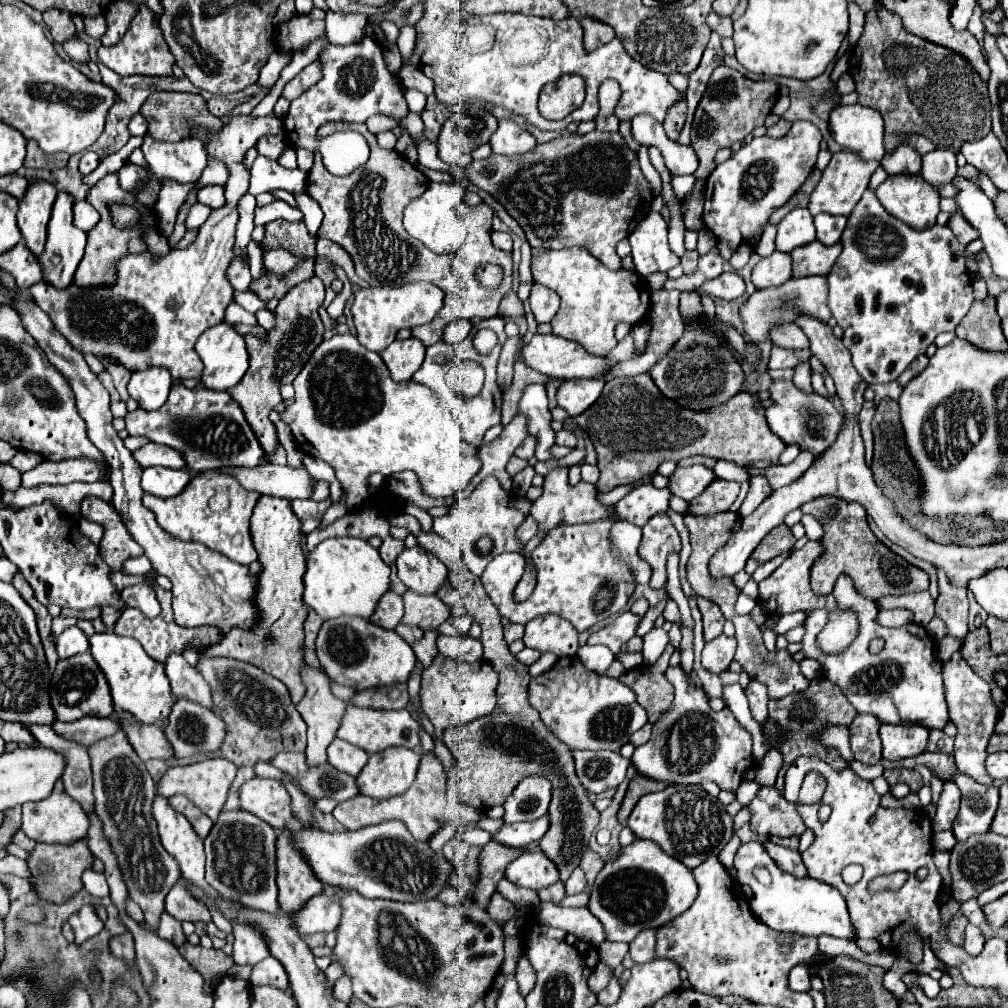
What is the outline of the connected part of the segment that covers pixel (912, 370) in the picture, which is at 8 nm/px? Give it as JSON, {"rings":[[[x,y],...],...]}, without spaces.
{"rings":[[[927,354],[917,356],[917,358],[915,358],[915,360],[913,360],[913,362],[907,366],[907,370],[905,370],[905,372],[903,372],[903,374],[897,378],[897,382],[899,382],[901,386],[905,386],[905,384],[907,384],[911,378],[915,378],[915,376],[917,376],[917,374],[919,374],[919,372],[921,372],[925,366],[927,366],[927,360],[929,360],[929,358],[927,358]]]}

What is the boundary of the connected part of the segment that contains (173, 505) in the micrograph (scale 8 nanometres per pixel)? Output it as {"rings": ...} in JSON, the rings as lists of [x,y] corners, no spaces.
{"rings":[[[205,472],[205,476],[195,476],[189,486],[173,498],[157,498],[153,494],[143,494],[143,506],[157,516],[157,524],[181,540],[191,540],[215,550],[237,564],[251,564],[257,560],[249,536],[249,518],[261,494],[241,488],[231,476],[217,476],[217,472]]]}

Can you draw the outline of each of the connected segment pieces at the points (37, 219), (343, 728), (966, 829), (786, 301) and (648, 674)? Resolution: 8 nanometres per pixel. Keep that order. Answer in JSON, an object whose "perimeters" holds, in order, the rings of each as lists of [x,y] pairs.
{"perimeters":[[[[33,182],[19,202],[17,224],[23,234],[27,248],[41,256],[47,242],[47,222],[51,218],[51,208],[55,202],[57,190],[49,182]]],[[[353,704],[347,706],[345,716],[341,720],[341,726],[337,730],[337,738],[351,742],[359,748],[363,748],[365,752],[373,754],[379,752],[383,748],[389,746],[405,746],[405,748],[419,748],[419,724],[413,720],[411,712],[407,710],[393,710],[393,712],[385,712],[385,710],[371,710],[371,708],[357,708]]],[[[965,774],[953,780],[961,790],[961,810],[953,822],[953,834],[965,842],[973,834],[987,834],[999,806],[999,788],[975,782]]],[[[805,276],[805,278],[791,278],[781,286],[773,288],[761,288],[753,292],[741,306],[739,316],[743,320],[745,334],[755,342],[771,342],[769,332],[775,326],[791,324],[799,316],[811,316],[819,322],[829,322],[831,312],[827,306],[827,278],[825,276]]],[[[669,642],[661,658],[647,666],[641,664],[629,672],[623,672],[619,680],[633,688],[637,694],[637,700],[641,700],[641,706],[645,706],[649,714],[649,722],[655,722],[665,710],[669,710],[673,702],[673,686],[665,680],[665,670],[669,666],[669,658],[673,654],[675,646]]]]}

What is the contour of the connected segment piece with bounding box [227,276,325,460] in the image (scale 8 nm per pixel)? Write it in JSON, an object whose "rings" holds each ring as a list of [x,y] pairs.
{"rings":[[[315,276],[313,280],[307,280],[305,284],[297,284],[289,296],[279,300],[279,306],[275,308],[275,326],[267,332],[265,338],[257,338],[253,334],[245,336],[247,352],[249,352],[249,370],[241,378],[241,382],[227,392],[231,398],[243,408],[245,418],[249,426],[253,428],[259,444],[265,450],[265,460],[273,452],[277,444],[277,432],[273,422],[269,420],[269,412],[281,402],[279,386],[283,382],[293,382],[295,376],[301,372],[303,364],[311,358],[315,348],[323,342],[325,326],[319,318],[319,306],[323,304],[323,282]]]}

